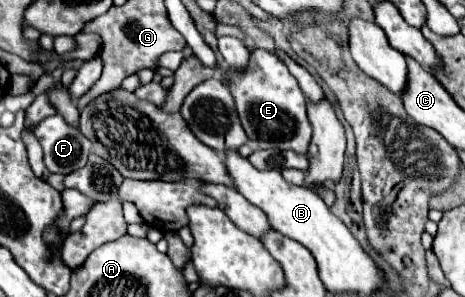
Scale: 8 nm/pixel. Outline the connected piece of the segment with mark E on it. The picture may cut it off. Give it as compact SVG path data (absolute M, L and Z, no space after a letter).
M251 48L245 72L227 74L225 86L229 88L235 100L235 108L241 118L243 130L253 142L261 140L261 148L295 150L295 152L305 152L307 156L313 132L311 122L307 118L307 102L297 80L291 76L287 66L275 52L263 48Z

